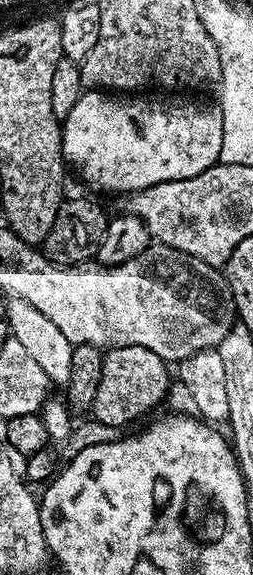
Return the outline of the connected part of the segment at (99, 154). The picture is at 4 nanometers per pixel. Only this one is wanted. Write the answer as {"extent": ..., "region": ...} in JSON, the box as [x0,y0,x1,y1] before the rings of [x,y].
{"extent":[61,87,224,195],"region":[[[93,87],[87,88],[76,103],[76,107],[72,107],[72,111],[68,111],[68,115],[61,122],[62,127],[62,155],[66,158],[66,164],[71,170],[74,169],[87,181],[90,185],[95,185],[98,189],[107,189],[110,193],[123,193],[129,195],[131,193],[139,193],[142,189],[152,187],[156,183],[168,183],[169,181],[179,181],[180,179],[192,179],[196,175],[200,175],[204,171],[208,171],[208,167],[219,164],[218,156],[220,155],[220,147],[224,143],[224,119],[222,111],[217,104],[206,101],[189,101],[186,95],[119,95],[114,91],[103,91]]]}

